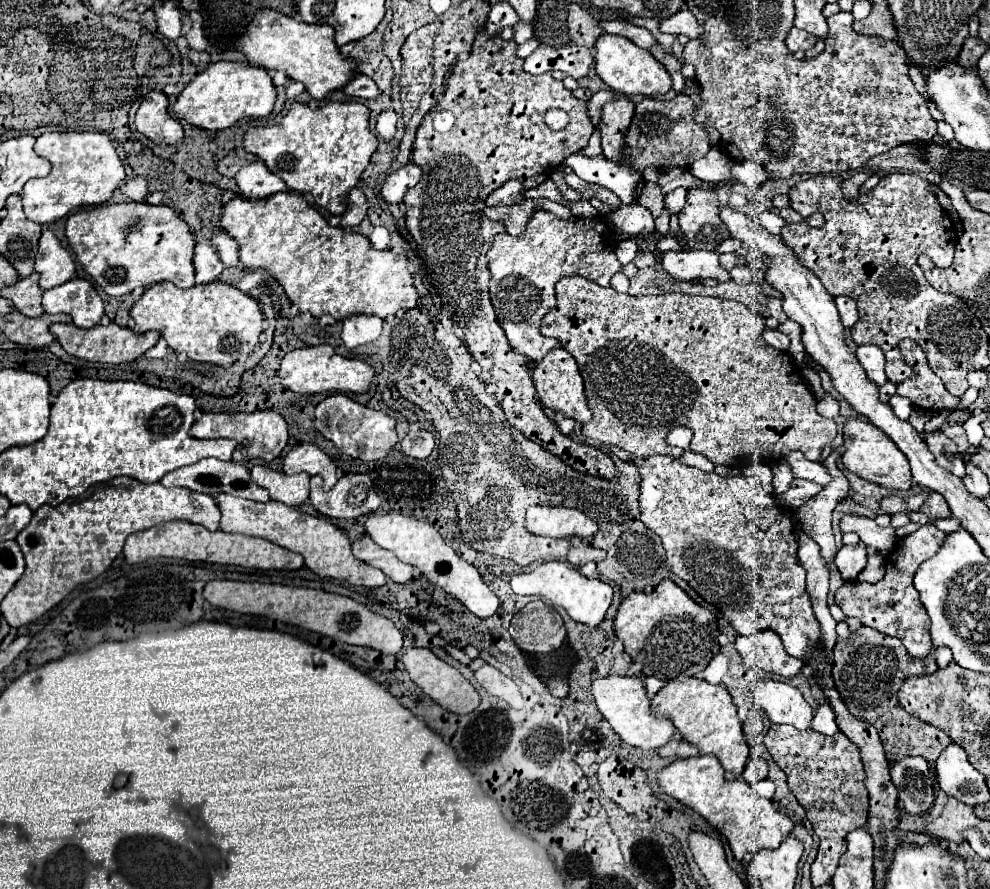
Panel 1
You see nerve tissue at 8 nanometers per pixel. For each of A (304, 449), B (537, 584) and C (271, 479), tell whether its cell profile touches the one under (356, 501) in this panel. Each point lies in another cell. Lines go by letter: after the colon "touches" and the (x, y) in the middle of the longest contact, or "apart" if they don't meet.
A: touches (322, 481)
B: apart
C: touches (309, 487)

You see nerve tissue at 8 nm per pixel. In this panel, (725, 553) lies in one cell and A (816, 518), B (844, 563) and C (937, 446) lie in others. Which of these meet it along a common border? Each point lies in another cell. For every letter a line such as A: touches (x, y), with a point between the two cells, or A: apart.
A: touches (794, 518)
B: apart
C: apart

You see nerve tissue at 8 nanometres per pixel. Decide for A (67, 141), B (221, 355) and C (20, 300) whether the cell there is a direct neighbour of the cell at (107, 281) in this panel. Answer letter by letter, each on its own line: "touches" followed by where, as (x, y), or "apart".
A: touches (86, 206)
B: touches (172, 282)
C: apart

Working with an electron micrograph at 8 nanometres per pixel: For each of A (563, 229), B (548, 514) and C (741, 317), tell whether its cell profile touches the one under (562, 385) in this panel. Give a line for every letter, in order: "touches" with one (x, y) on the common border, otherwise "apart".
A: touches (547, 354)
B: apart
C: touches (582, 382)

